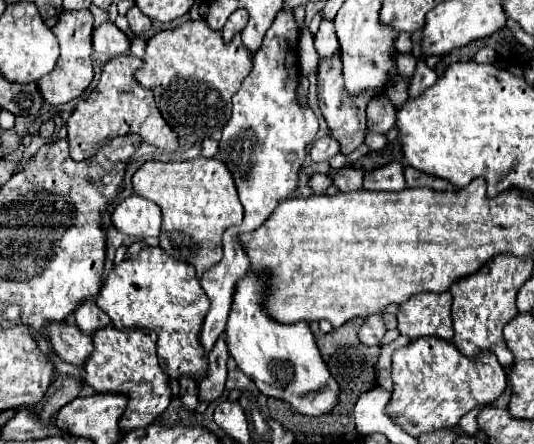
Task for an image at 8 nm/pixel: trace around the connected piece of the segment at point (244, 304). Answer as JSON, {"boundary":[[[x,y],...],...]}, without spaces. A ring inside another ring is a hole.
{"boundary":[[[247,271],[247,275],[237,281],[225,329],[229,353],[237,361],[239,369],[255,381],[263,395],[291,403],[303,415],[323,415],[337,403],[339,385],[323,363],[307,323],[299,321],[297,325],[285,325],[273,321],[273,317],[265,313],[263,301],[267,297],[267,289],[267,271]]]}

